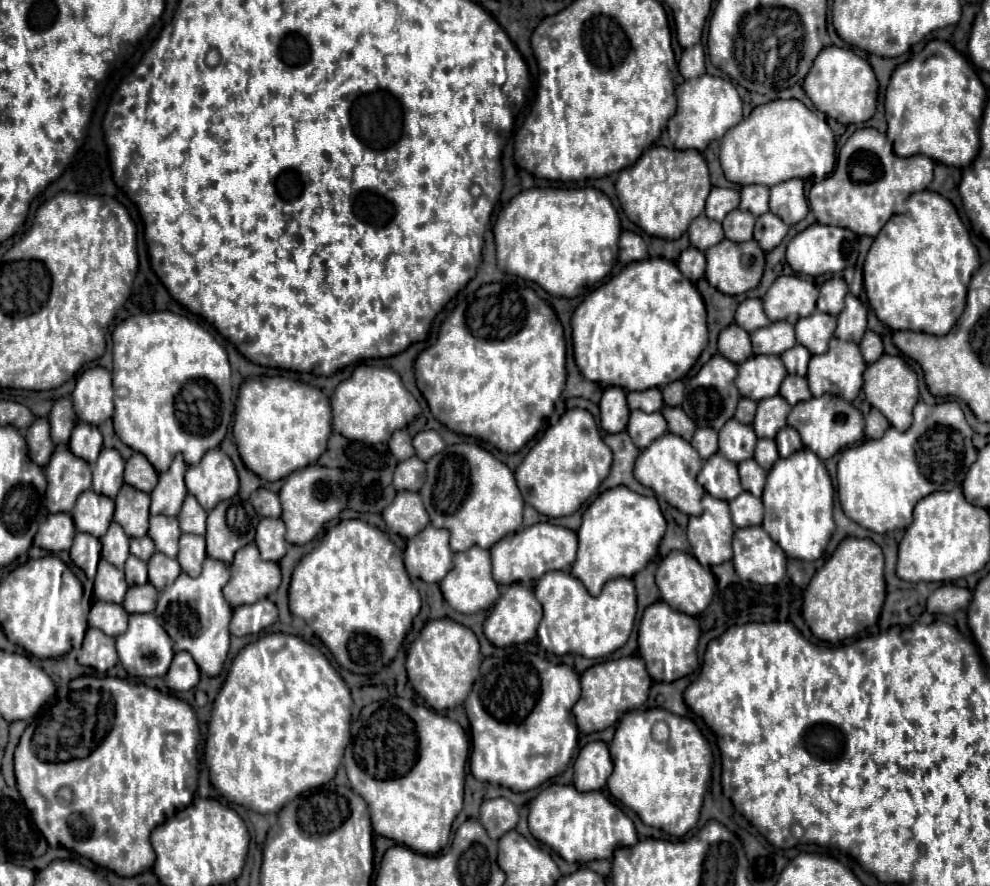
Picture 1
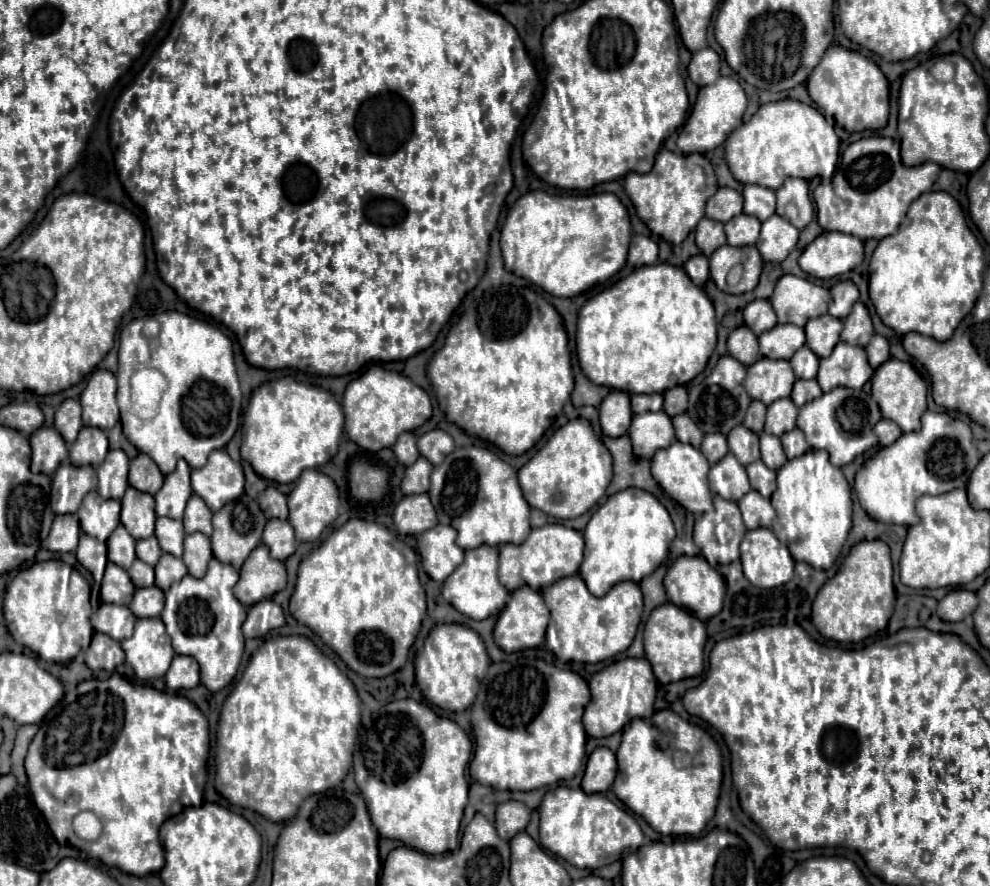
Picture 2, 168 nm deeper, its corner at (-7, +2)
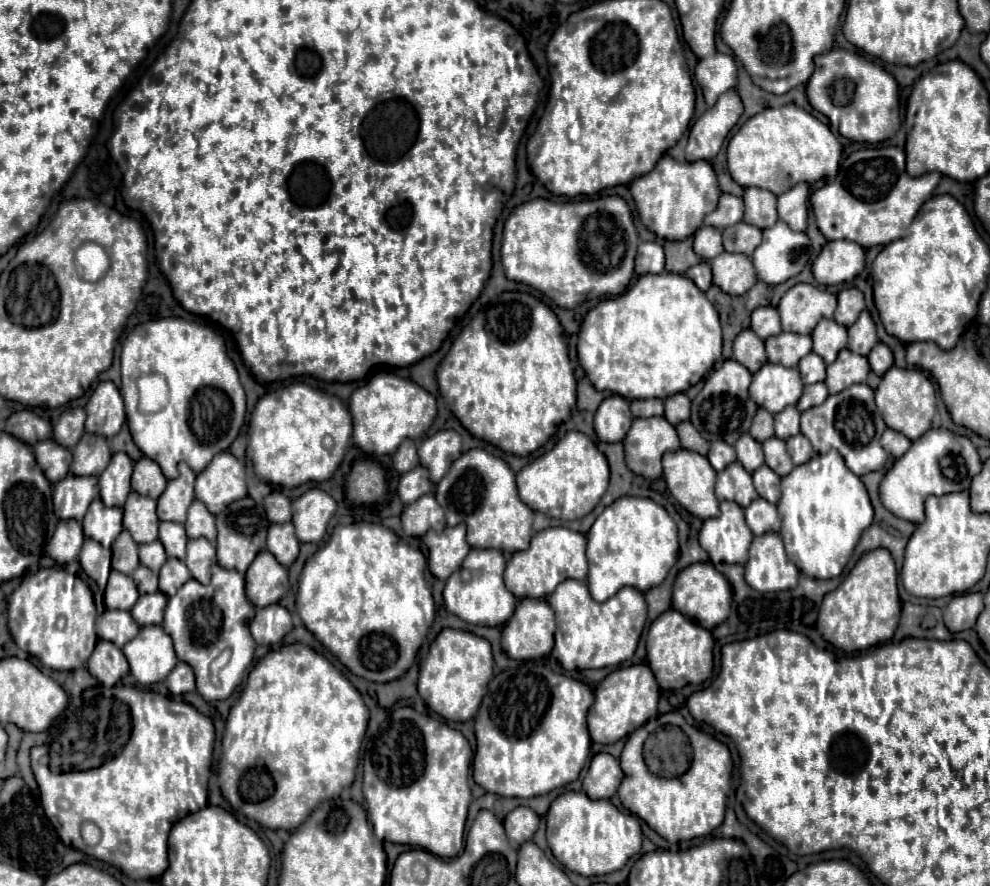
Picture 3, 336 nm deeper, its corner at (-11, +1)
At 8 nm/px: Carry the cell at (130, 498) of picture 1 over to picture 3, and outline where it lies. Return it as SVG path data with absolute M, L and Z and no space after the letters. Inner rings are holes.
M131 492L123 506L123 528L131 532L137 544L157 540L159 518L155 506L157 502L153 498L145 498L137 492Z

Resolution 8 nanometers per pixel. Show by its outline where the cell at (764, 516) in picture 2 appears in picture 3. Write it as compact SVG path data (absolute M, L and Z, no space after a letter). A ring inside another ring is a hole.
M757 498L745 508L745 520L755 536L765 532L779 532L779 524L781 524L777 506L767 502L765 498Z

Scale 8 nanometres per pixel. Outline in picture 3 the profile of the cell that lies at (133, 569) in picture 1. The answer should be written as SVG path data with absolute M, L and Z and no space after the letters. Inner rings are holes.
M139 566L139 568L133 572L131 578L137 582L139 594L157 592L157 574L153 574L147 566Z

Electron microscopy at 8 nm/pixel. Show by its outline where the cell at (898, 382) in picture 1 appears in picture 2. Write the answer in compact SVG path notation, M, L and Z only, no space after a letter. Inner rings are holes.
M889 359L885 365L875 369L875 375L871 379L871 395L877 401L881 415L885 419L895 421L903 433L917 431L921 427L921 415L927 409L927 385L921 379L921 375L913 369L911 363L899 361L899 359Z

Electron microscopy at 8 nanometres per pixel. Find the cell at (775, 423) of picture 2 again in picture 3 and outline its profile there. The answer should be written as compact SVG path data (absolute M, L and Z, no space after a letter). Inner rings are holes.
M787 406L775 416L775 436L787 440L789 436L799 434L799 410L795 406Z

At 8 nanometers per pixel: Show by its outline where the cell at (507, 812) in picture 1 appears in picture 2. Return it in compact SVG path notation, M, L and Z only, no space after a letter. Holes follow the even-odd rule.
M507 801L497 807L495 825L497 833L503 841L511 841L519 831L523 831L529 823L529 809L521 801Z

